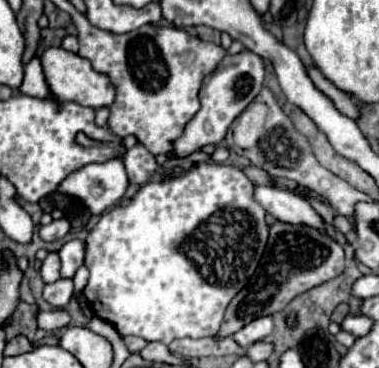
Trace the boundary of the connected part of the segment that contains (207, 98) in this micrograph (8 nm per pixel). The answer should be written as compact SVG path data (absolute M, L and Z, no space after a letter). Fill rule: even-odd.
M241 51L239 55L225 55L225 59L219 63L219 67L203 79L203 87L199 93L201 109L193 115L193 119L183 129L183 135L173 143L173 149L167 153L167 157L187 157L207 145L219 145L225 139L225 133L233 119L259 95L263 87L265 67L263 59L251 51Z

